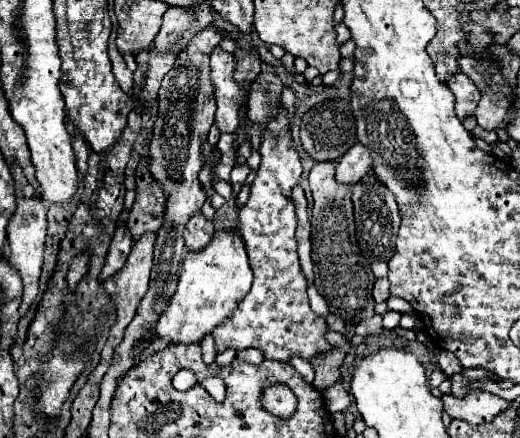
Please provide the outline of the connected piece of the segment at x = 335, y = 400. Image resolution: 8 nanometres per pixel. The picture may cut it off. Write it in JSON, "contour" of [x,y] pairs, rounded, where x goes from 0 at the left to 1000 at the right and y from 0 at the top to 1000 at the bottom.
{"contour":[[[660,879],[633,884],[633,902],[625,902],[625,929],[633,943],[663,938],[671,929],[671,897]]]}

